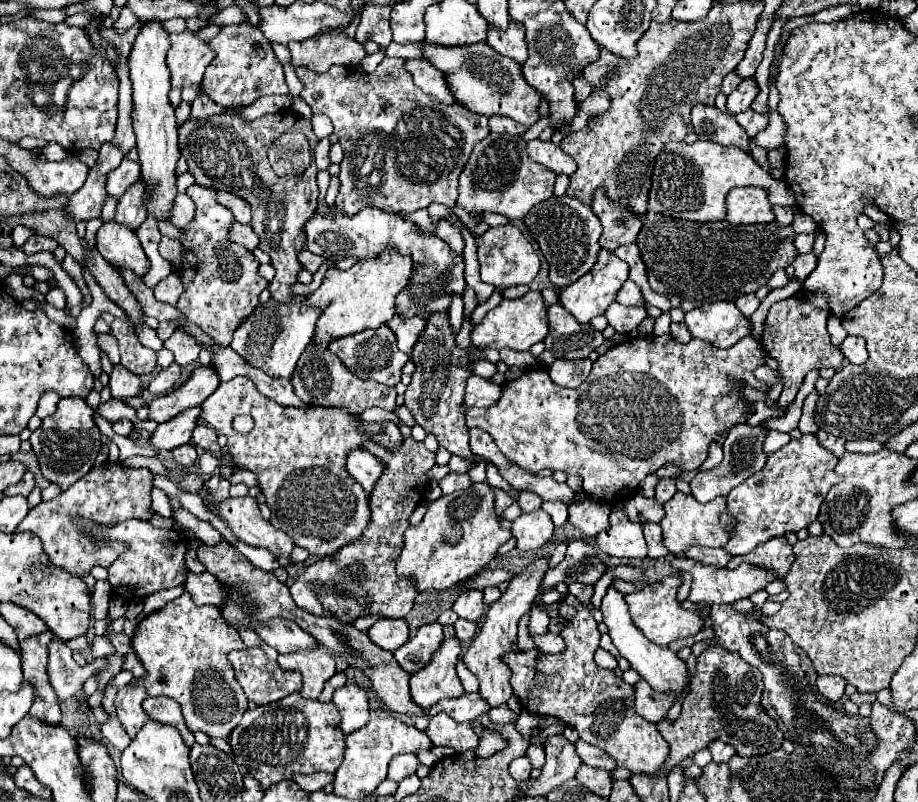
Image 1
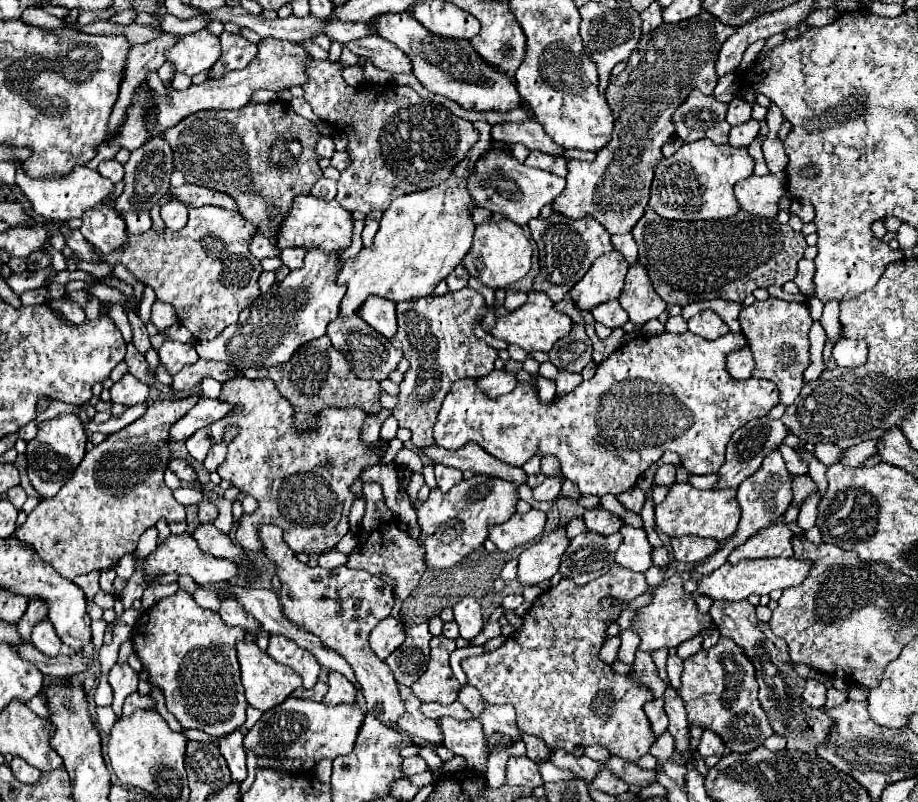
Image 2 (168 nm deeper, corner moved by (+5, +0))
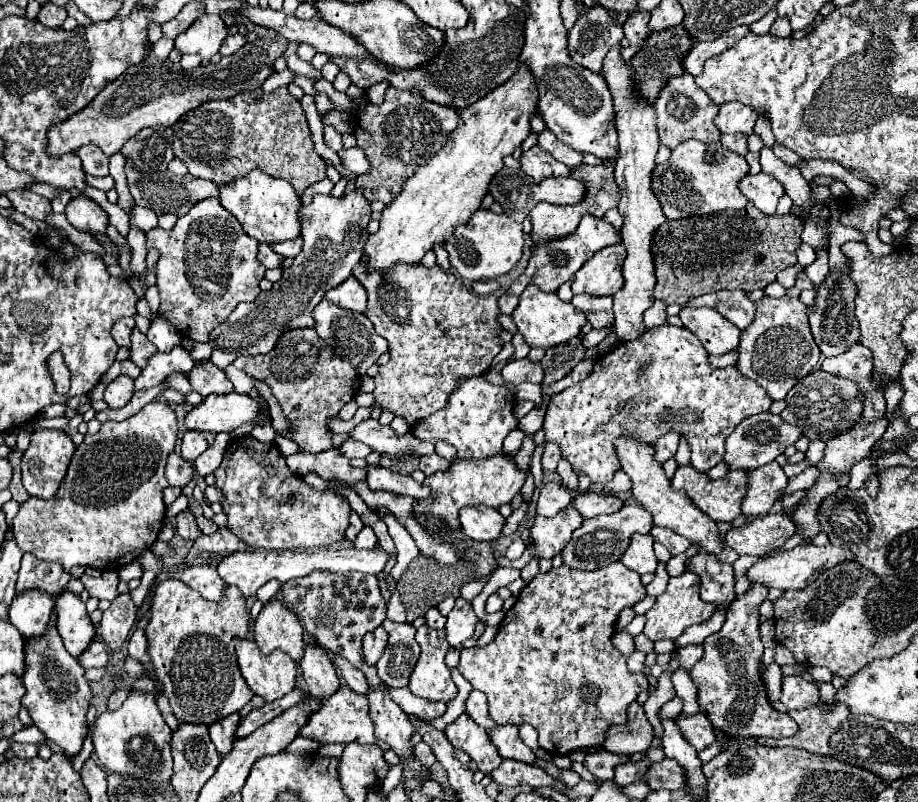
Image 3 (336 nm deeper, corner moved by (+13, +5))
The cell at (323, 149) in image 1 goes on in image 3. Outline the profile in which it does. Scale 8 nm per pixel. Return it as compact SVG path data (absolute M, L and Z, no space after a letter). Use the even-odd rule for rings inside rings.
M325 127L325 145L333 151L341 151L343 149L343 143L341 143L341 135L333 129L333 127Z

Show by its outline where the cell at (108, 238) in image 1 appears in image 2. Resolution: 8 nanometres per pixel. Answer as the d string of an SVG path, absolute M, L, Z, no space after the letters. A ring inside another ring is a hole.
M97 204L93 210L85 210L81 220L83 224L79 230L83 238L103 254L109 254L125 244L127 226L113 208Z

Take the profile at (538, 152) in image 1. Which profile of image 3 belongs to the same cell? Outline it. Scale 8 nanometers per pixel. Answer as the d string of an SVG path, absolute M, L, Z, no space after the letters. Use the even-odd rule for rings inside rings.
M537 145L521 155L519 165L535 181L541 181L545 177L567 177L569 175L569 167L567 165L561 165L553 155L545 153Z

